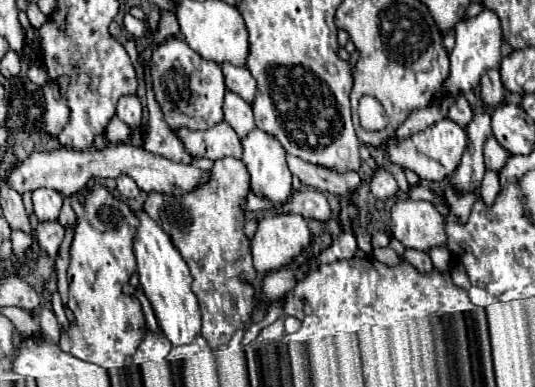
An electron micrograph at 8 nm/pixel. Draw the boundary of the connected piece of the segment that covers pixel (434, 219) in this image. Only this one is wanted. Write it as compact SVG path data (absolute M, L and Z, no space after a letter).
M399 198L391 210L391 234L405 246L405 248L415 248L427 252L433 246L445 246L445 232L443 232L443 222L441 214L431 202L425 200L411 200Z

